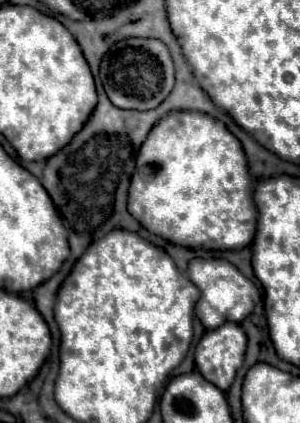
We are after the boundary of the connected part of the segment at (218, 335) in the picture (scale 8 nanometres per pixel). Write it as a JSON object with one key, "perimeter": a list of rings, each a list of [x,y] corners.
{"perimeter":[[[226,323],[218,329],[206,331],[196,345],[196,369],[210,383],[226,391],[244,363],[246,333],[238,323]]]}

